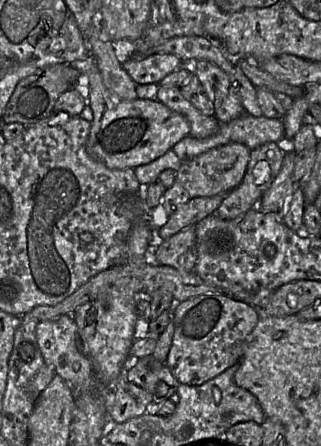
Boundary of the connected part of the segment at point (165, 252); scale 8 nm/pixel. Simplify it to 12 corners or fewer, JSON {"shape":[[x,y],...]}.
{"shape":[[195,225],[164,240],[160,265],[193,272]]}

